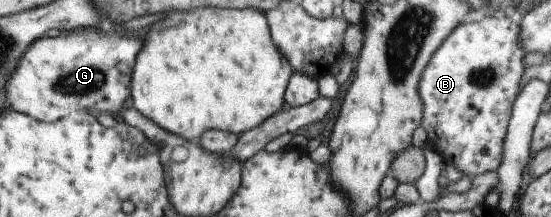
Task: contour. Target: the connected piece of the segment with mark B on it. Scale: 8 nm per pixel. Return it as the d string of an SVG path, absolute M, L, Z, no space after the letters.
M516 16L483 17L457 25L440 47L432 53L420 81L416 85L422 117L420 127L426 132L422 148L430 146L441 155L443 163L456 167L464 177L472 178L488 171L495 172L500 165L506 125L510 119L512 103L522 89L520 77L524 73L524 49L518 43L519 20Z

